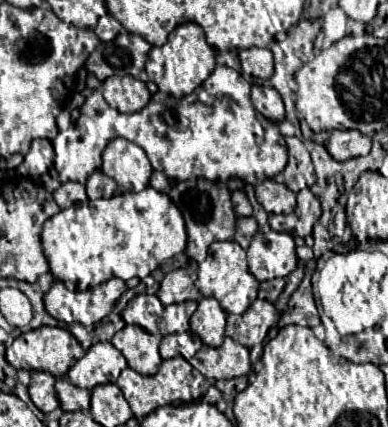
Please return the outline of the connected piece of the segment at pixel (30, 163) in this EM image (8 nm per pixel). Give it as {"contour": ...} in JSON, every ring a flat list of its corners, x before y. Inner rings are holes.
{"contour":[[39,138,39,140,31,142,31,150,29,150,29,154,25,156,23,164,17,170,19,170,21,176,37,180,51,168,53,158,55,158,55,154,53,154,51,142]]}

